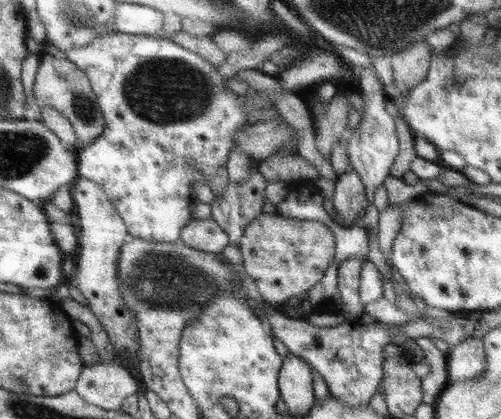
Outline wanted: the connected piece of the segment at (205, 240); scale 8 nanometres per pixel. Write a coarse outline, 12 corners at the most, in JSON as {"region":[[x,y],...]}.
{"region":[[191,219],[180,241],[221,253],[229,236],[213,219]]}

